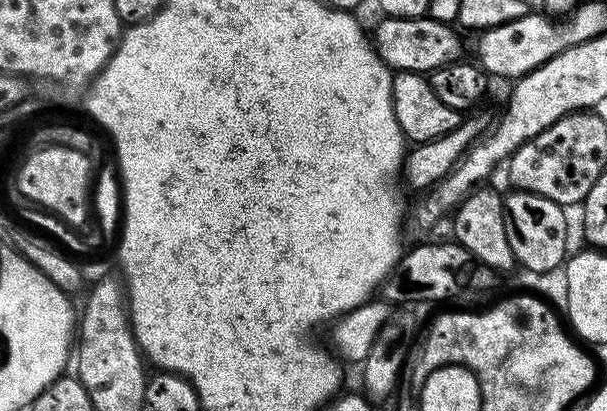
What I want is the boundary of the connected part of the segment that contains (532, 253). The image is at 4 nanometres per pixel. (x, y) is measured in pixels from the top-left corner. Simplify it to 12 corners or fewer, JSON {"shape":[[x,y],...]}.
{"shape":[[541,194],[503,197],[514,262],[560,270],[566,210]]}

